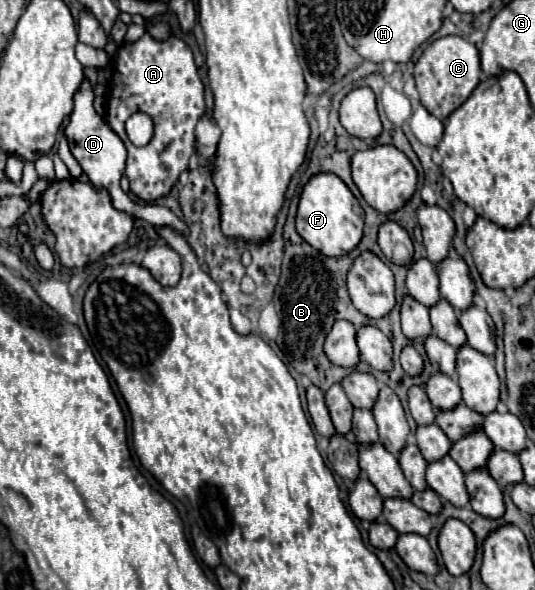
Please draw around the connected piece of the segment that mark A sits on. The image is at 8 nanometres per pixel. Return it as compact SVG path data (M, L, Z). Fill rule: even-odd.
M149 34L137 42L125 44L117 50L113 58L113 76L109 80L107 92L107 124L127 148L127 168L131 192L143 202L151 204L171 192L179 176L189 168L195 150L195 124L205 114L203 82L199 80L197 66L189 46L171 36L167 42L157 42ZM145 112L153 118L155 134L151 142L143 148L135 148L125 134L125 120L135 114Z

